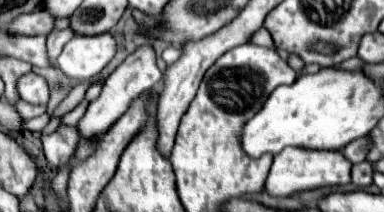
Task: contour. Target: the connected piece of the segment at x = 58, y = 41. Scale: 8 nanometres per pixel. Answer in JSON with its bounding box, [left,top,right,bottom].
[48,28,74,64]

